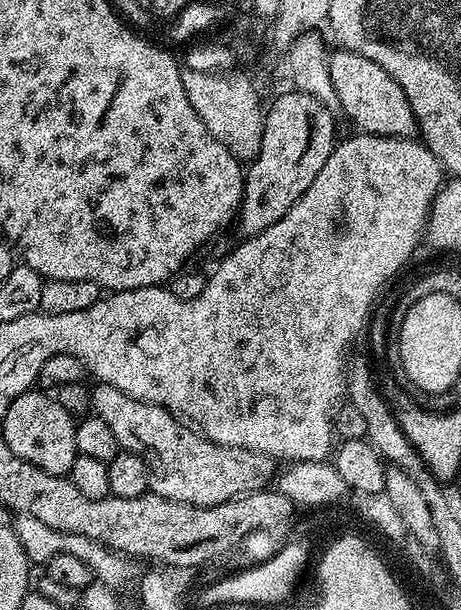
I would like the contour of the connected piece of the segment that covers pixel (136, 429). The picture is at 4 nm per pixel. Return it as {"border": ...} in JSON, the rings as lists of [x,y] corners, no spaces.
{"border":[[[97,384],[91,392],[91,408],[95,415],[103,418],[103,422],[107,422],[107,426],[111,426],[118,445],[124,451],[139,454],[139,458],[147,462],[149,491],[154,492],[156,496],[171,498],[175,502],[187,502],[195,506],[219,506],[237,496],[245,496],[248,492],[262,491],[268,485],[265,483],[268,480],[270,483],[274,479],[274,457],[264,456],[262,452],[252,452],[246,448],[232,448],[216,444],[215,441],[202,436],[196,427],[182,422],[174,413],[154,404],[139,402],[123,394],[123,390],[115,390],[115,386]]]}

